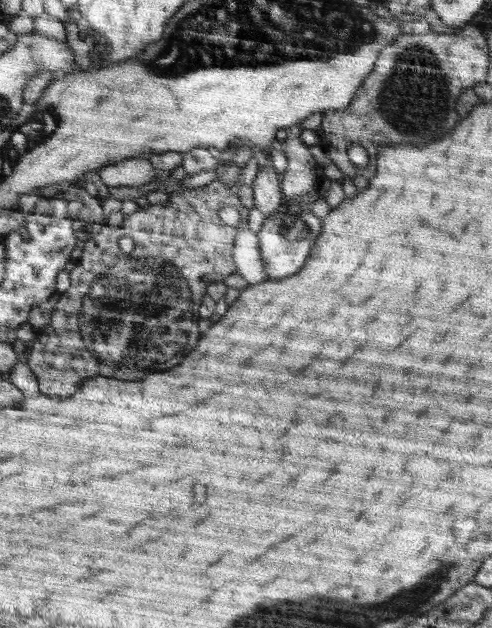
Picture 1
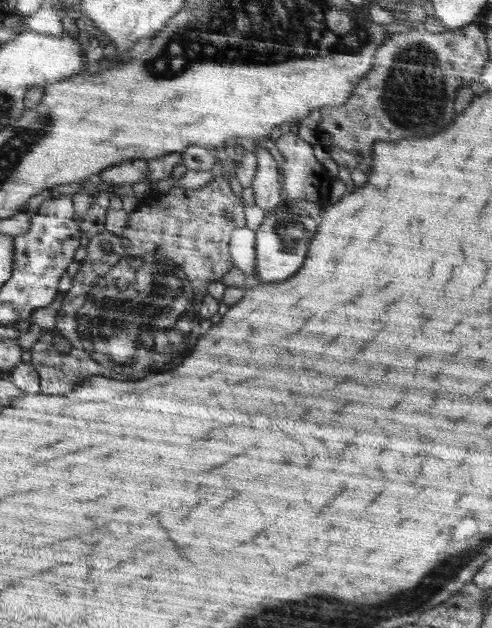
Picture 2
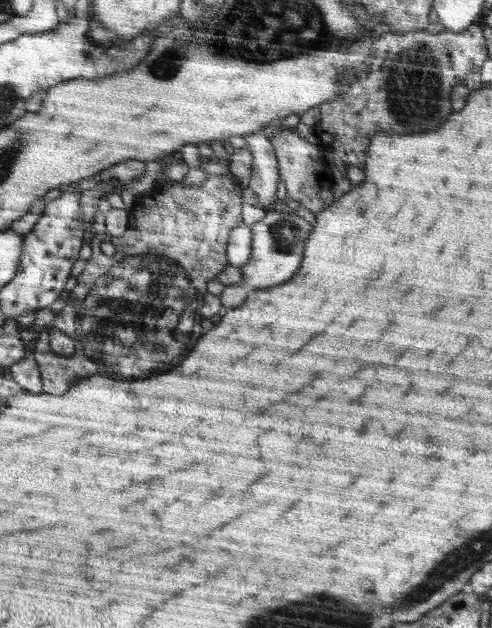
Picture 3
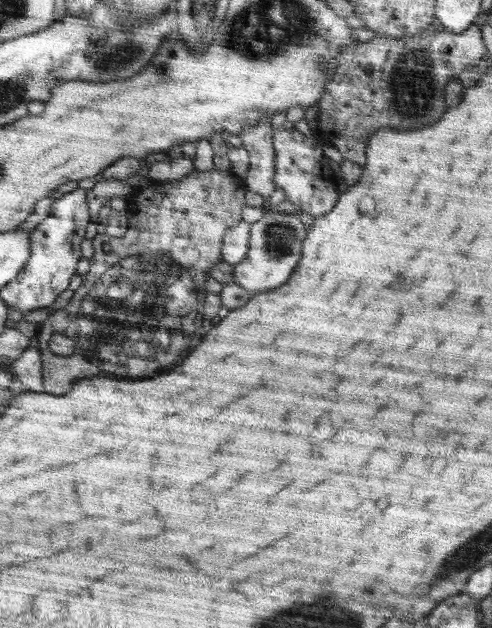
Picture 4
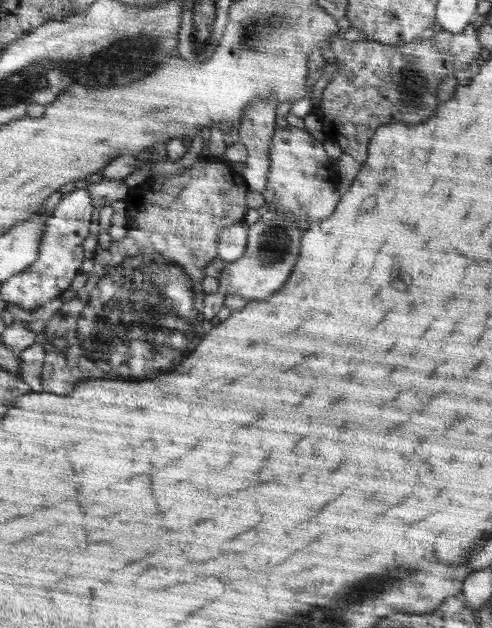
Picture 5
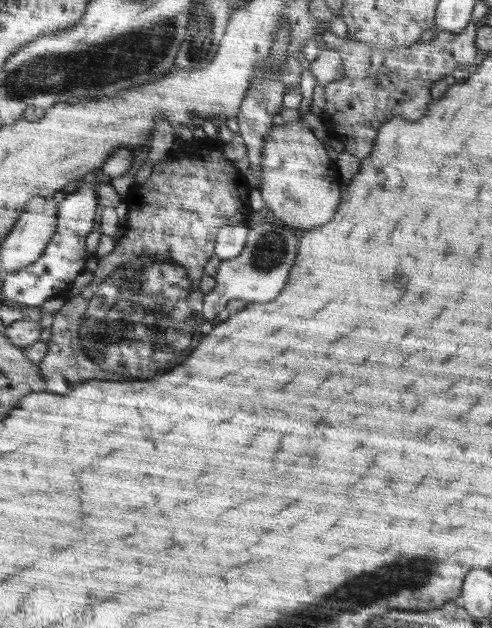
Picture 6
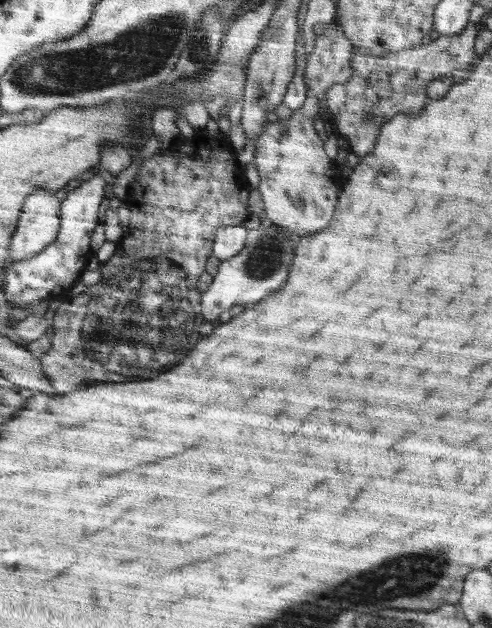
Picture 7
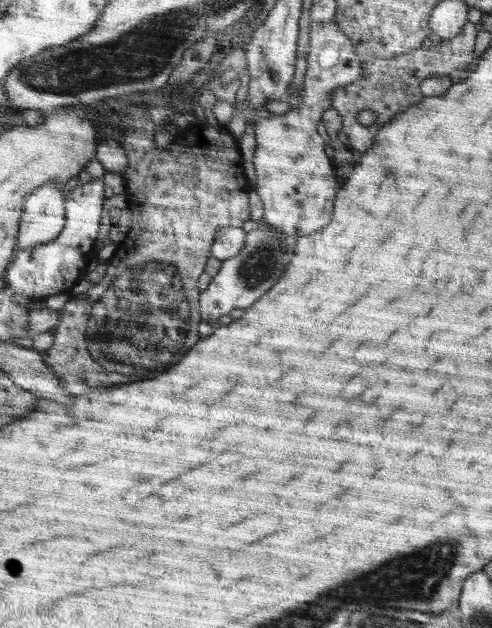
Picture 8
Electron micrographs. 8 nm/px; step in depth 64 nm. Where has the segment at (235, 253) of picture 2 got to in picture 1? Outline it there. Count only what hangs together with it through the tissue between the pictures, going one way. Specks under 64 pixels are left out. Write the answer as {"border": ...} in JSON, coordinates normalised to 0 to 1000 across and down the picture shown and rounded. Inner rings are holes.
{"border":[[[502,363],[484,366],[476,379],[472,411],[482,425],[482,435],[510,454],[533,452],[547,446],[545,435],[537,428],[537,412],[524,396],[522,371]]]}

